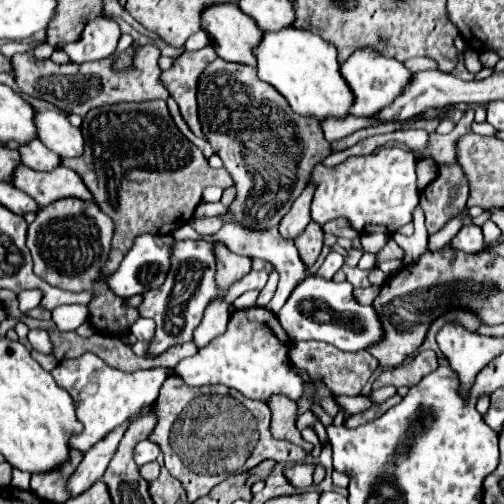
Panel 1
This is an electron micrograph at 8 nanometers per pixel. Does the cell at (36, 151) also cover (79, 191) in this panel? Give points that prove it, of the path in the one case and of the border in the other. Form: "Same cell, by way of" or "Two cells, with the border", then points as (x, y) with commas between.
Two cells, with the border (22, 165), (28, 166), (33, 170), (38, 170), (39, 172), (50, 172), (51, 170), (55, 170), (55, 168), (59, 168), (59, 166), (62, 165)

